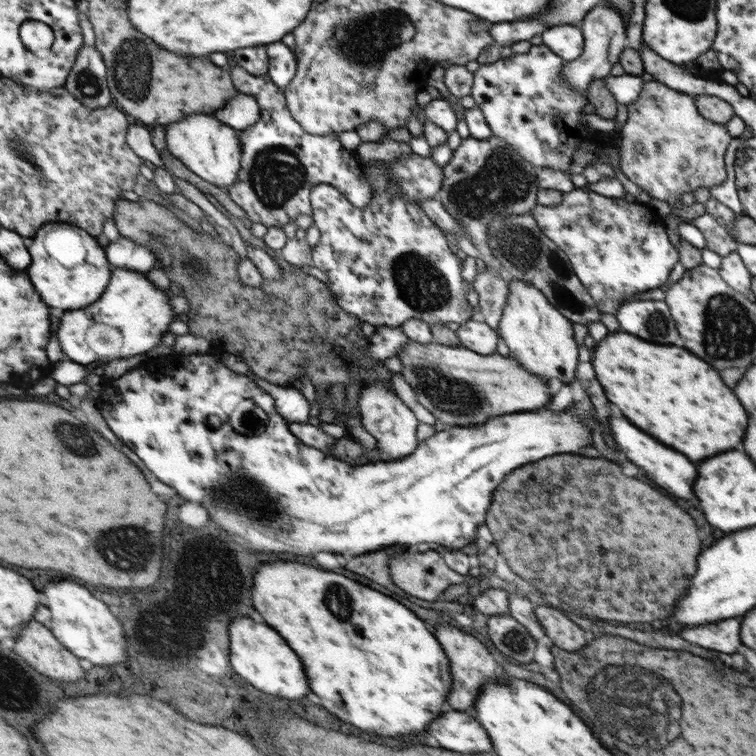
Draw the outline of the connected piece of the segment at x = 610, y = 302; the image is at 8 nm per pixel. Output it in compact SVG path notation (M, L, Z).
M585 186L574 187L569 192L562 193L561 201L557 205L536 204L530 214L542 232L565 253L575 277L583 284L600 313L615 315L619 304L623 304L623 296L625 302L628 302L641 292L659 288L667 280L669 270L677 264L677 252L673 244L669 244L667 234L659 224L659 218L647 208L637 206L637 202L629 203L624 198L601 196Z

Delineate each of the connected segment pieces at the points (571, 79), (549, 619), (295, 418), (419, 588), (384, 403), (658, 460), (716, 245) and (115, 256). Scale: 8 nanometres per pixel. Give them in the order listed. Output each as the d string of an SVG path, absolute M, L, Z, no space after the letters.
M598 6L581 19L578 26L582 33L583 50L575 61L564 62L563 79L571 89L577 89L587 100L587 87L593 79L605 78L613 64L618 62L621 51L627 46L625 20L616 11Z
M549 604L534 606L534 615L553 645L571 652L585 645L581 628Z
M266 384L267 392L274 397L274 407L287 422L307 423L310 404L295 388Z
M401 548L391 550L395 552L393 556L387 558L387 574L391 578L391 582L401 588L403 592L415 596L415 598L421 598L421 600L427 600L427 602L433 602L439 598L439 594L452 584L459 584L465 582L467 575L460 575L451 570L444 560L433 550L429 552L415 552L413 548L411 550L401 550Z
M373 380L367 388L360 390L358 410L363 428L375 438L379 460L385 462L399 460L415 450L418 443L416 437L418 421L392 388L385 388L383 382Z
M609 416L607 430L609 430L609 434L611 434L617 450L621 454L625 454L627 460L631 460L635 466L643 468L657 486L661 486L663 490L671 492L677 498L685 498L685 500L693 498L691 484L693 484L693 478L695 478L695 466L683 454L679 454L679 452L675 452L671 448L661 446L657 440L653 440L651 436L643 434L641 430L637 430L635 426L631 426L627 420L617 418L617 416Z
M704 213L690 221L697 230L700 230L704 236L704 244L707 250L715 252L719 256L727 256L727 254L736 250L738 245L725 230L725 227L717 224L711 215Z
M121 236L117 242L110 242L106 252L113 268L127 268L135 270L138 274L148 273L157 262L157 254L153 250L135 244L135 240L125 236Z

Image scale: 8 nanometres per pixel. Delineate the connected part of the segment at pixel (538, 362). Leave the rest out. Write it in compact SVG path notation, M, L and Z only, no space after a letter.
M509 279L509 294L497 325L497 334L509 349L508 356L523 364L527 372L545 382L557 378L561 384L573 380L577 366L577 348L571 334L570 320L562 315L539 289L521 280Z

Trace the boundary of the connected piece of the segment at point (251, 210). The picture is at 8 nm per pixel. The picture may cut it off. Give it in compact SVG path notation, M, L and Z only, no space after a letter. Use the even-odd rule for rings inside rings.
M239 66L231 68L230 74L235 76L235 84L241 82L251 96L257 92L261 98L263 94L275 91L273 98L259 100L259 119L237 132L241 142L241 167L238 180L230 188L225 188L229 198L251 222L259 222L265 227L282 227L287 222L295 222L295 218L301 214L312 216L309 190L317 183L330 184L338 189L355 208L369 204L373 191L367 180L361 178L355 158L339 144L336 134L314 136L307 133L286 107L286 96L283 95L285 87L276 86L267 76L245 72L239 76Z

